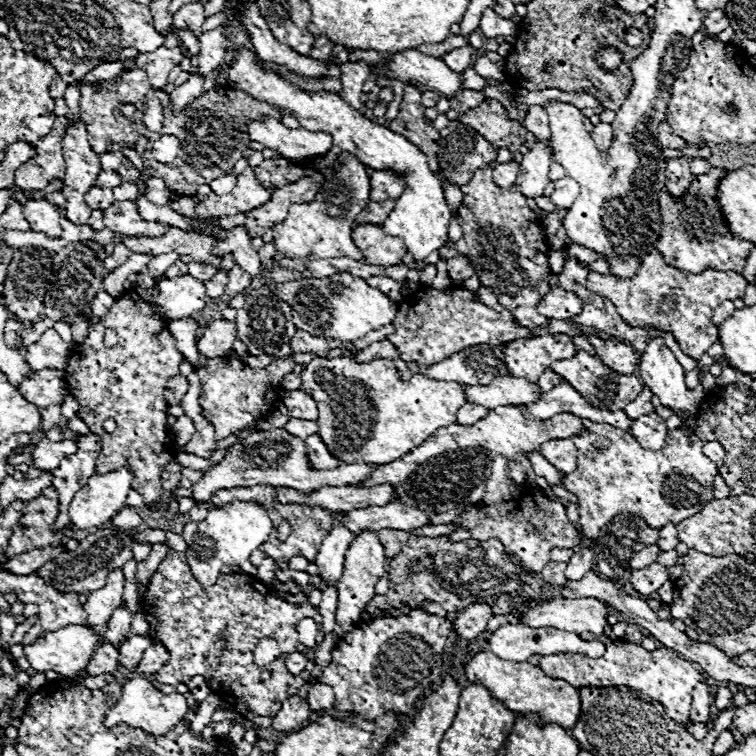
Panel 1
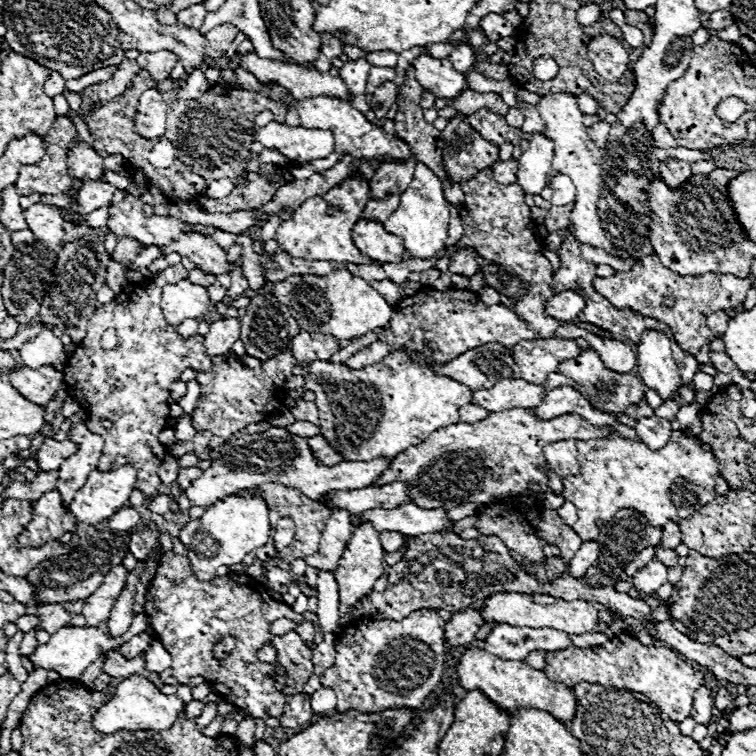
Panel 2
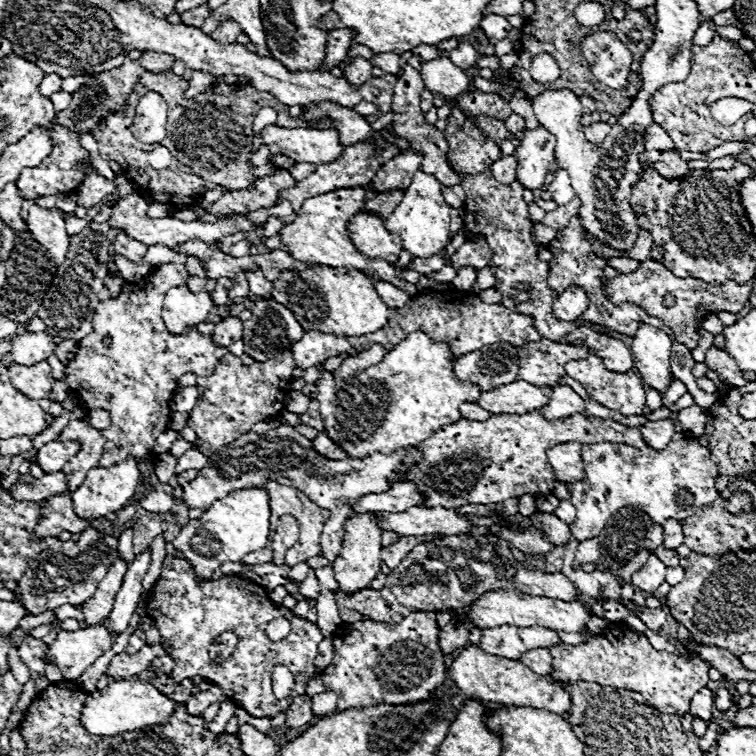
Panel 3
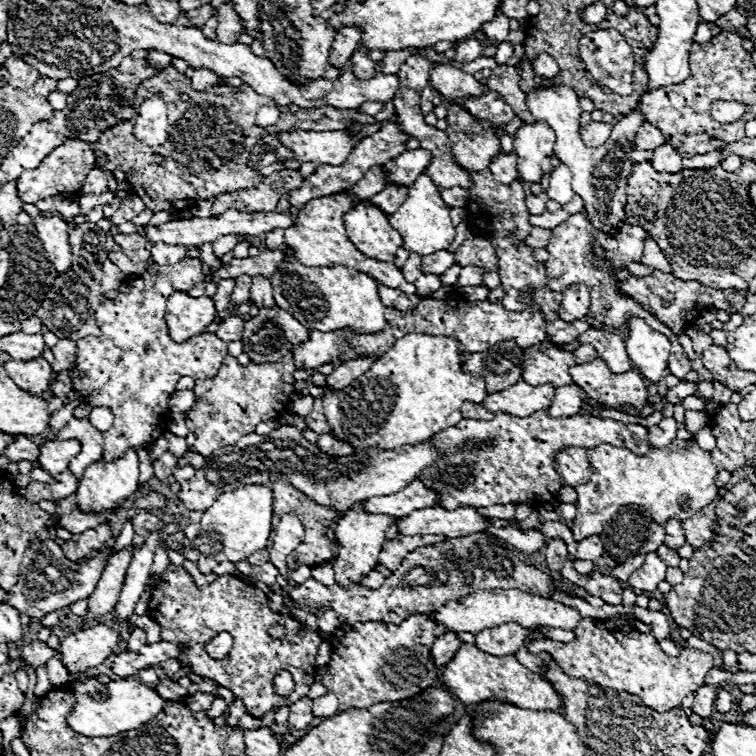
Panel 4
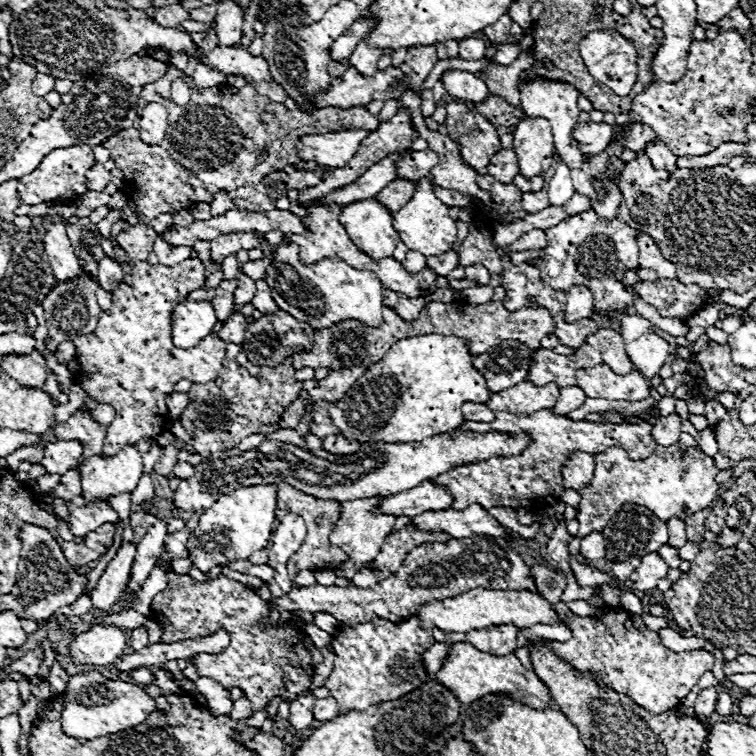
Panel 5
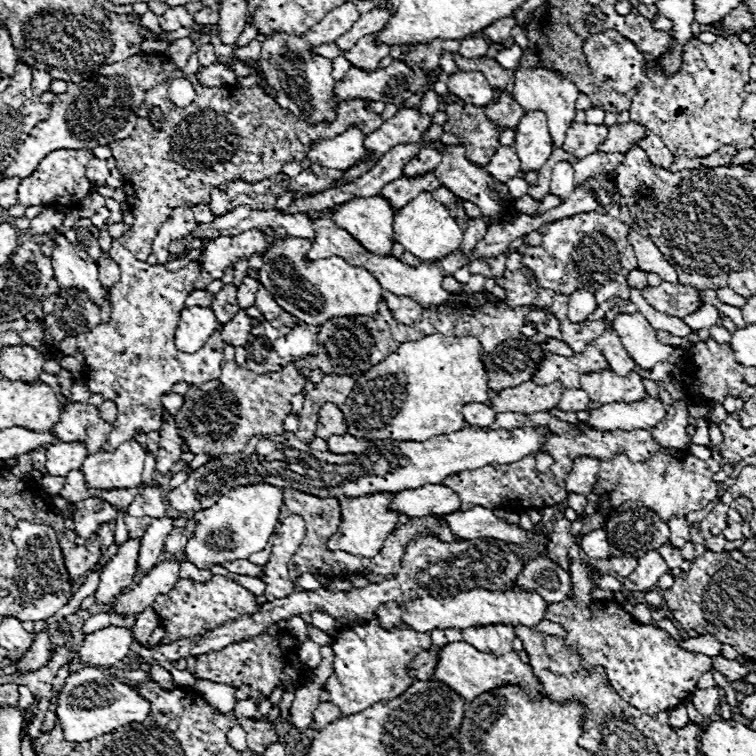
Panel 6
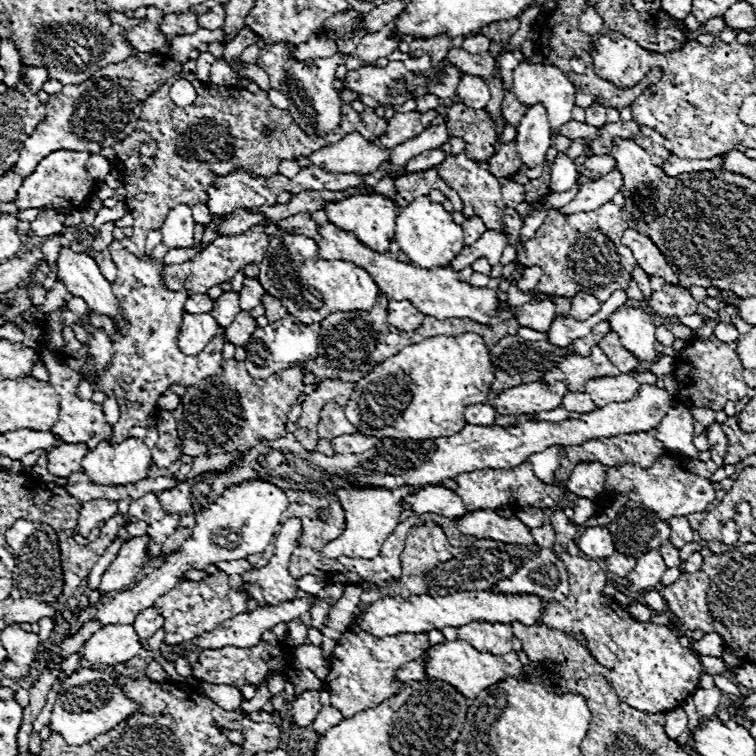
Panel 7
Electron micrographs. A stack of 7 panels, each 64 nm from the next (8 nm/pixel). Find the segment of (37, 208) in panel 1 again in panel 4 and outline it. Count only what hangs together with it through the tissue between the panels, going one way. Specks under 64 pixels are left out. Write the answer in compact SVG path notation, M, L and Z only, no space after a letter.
M24 204L22 211L32 216L36 236L42 240L48 260L58 274L72 268L72 250L68 244L68 224L60 216L42 216L34 204Z

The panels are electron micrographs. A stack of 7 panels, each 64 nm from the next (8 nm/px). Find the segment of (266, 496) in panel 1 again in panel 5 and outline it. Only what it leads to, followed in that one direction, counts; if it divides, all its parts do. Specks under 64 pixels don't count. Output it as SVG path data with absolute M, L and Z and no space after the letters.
M278 484L278 494L280 494L280 502L276 508L278 518L286 516L286 514L300 514L308 526L308 534L304 544L300 546L300 550L292 556L287 562L287 570L290 578L293 578L300 570L336 570L342 566L342 562L348 560L348 556L342 554L342 550L336 550L334 546L330 546L330 532L334 530L338 518L340 518L340 504L334 500L318 500L310 494L304 494L300 490L294 490L288 484Z

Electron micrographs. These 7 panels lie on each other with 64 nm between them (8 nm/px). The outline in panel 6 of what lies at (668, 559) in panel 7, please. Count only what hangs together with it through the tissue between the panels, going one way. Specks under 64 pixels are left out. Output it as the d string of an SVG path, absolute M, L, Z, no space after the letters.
M666 542L666 544L660 548L660 556L666 560L666 564L668 564L670 570L672 570L672 568L680 568L680 564L684 562L680 550L674 548L670 542Z

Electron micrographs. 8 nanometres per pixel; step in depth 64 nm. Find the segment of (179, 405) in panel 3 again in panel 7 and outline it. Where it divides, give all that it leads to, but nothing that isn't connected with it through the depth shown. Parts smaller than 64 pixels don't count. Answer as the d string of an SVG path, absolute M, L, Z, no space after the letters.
M166 390L162 396L160 396L160 400L158 400L158 408L166 408L166 410L174 410L176 406L178 406L178 402L180 402L180 396L176 396L174 392L170 392L170 390Z

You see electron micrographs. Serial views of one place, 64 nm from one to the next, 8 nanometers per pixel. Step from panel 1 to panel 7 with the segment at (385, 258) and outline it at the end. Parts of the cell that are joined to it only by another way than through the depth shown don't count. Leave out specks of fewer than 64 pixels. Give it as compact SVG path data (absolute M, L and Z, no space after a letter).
M354 194L336 202L328 202L324 206L328 220L334 226L340 226L342 230L354 232L366 246L372 246L372 250L388 250L390 240L394 238L394 220L398 216L398 206L382 194Z

